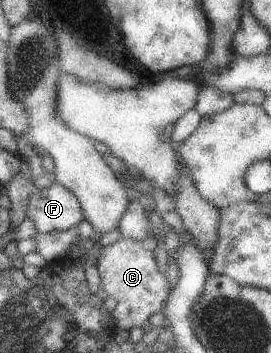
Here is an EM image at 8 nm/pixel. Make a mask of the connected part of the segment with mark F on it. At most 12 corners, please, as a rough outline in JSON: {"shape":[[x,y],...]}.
{"shape":[[54,184],[28,200],[37,233],[77,227],[77,196]]}

